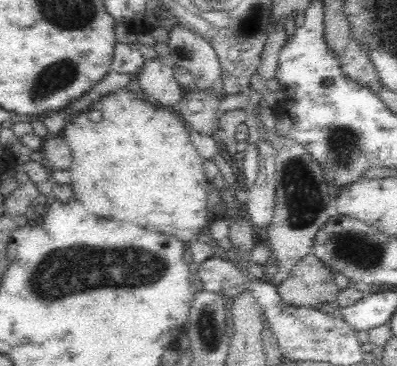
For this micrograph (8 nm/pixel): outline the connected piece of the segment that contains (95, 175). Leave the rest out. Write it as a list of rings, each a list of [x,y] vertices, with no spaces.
[[[135,86],[126,87],[109,95],[101,96],[97,102],[92,104],[92,110],[100,110],[102,112],[102,122],[88,122],[88,112],[78,113],[70,120],[61,134],[72,151],[73,162],[69,170],[72,176],[72,183],[70,185],[74,191],[74,198],[84,204],[88,212],[92,212],[92,214],[96,214],[100,218],[128,220],[128,222],[132,222],[136,226],[142,226],[142,228],[148,228],[148,230],[154,230],[154,232],[162,232],[162,234],[174,236],[187,243],[197,240],[204,228],[206,229],[212,221],[211,213],[206,203],[206,200],[208,200],[207,188],[209,182],[206,174],[204,174],[203,159],[198,155],[192,144],[192,139],[187,130],[189,126],[179,116],[178,111],[158,104],[158,102],[140,92]]]

